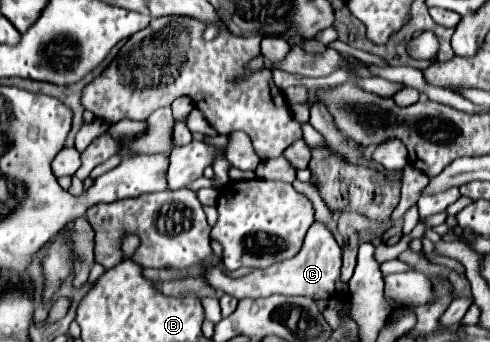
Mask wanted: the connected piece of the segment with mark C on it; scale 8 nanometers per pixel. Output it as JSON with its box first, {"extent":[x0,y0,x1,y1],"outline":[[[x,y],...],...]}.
{"extent":[203,222,341,300],"outline":[[[313,222],[313,226],[309,228],[307,236],[305,236],[305,244],[301,248],[301,252],[297,256],[293,256],[291,260],[283,260],[279,264],[273,264],[269,268],[263,270],[253,270],[247,276],[241,278],[231,278],[221,274],[219,268],[207,264],[205,272],[203,272],[203,280],[205,284],[223,290],[229,296],[235,296],[237,300],[243,298],[267,298],[273,294],[285,294],[285,296],[307,296],[307,298],[327,298],[335,294],[335,280],[339,278],[339,270],[341,270],[341,248],[333,238],[333,232],[323,224],[323,222]]]}

